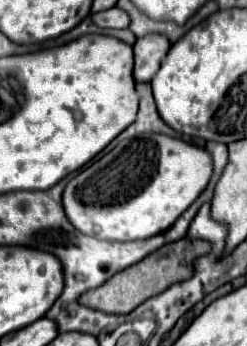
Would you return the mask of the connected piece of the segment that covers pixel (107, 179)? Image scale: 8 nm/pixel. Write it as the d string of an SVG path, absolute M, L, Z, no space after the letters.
M143 134L133 140L121 140L103 158L91 162L77 176L73 176L63 192L63 208L69 222L83 234L113 242L143 240L165 232L207 188L211 174L213 158L205 148L167 134Z

